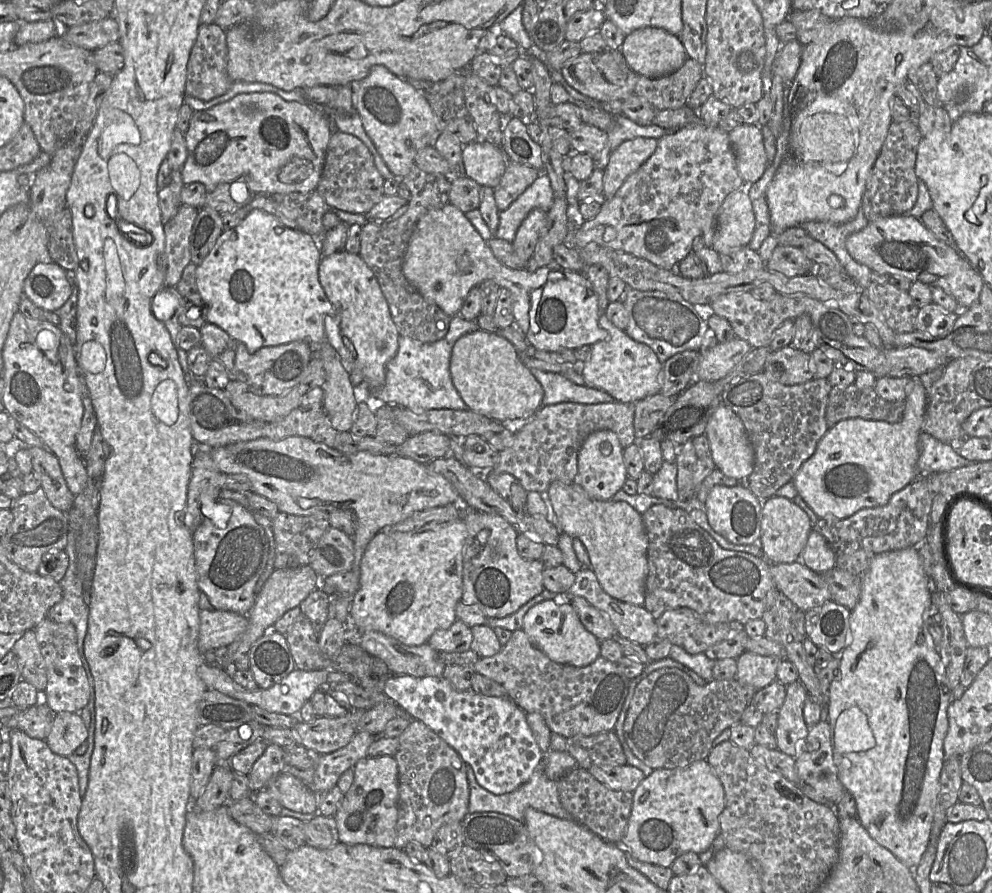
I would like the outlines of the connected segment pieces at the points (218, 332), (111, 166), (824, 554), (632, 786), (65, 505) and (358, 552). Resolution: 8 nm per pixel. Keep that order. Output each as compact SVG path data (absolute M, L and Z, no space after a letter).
M205 323L201 328L201 336L202 341L201 344L206 349L206 351L210 354L212 359L217 360L223 364L225 369L230 374L230 380L231 380L231 372L234 369L235 365L235 356L236 356L236 348L238 341L231 338L226 331L221 329L219 326L213 324L213 323Z
M125 153L113 155L108 161L108 173L116 200L135 194L140 185L140 171L130 156Z
M811 530L800 562L816 573L825 573L835 567L836 558L826 539L820 533Z
M628 764L592 766L587 770L610 789L628 792L634 792L646 777L640 769Z
M27 447L32 458L33 473L40 481L50 503L62 512L68 512L74 503L58 458L47 448Z
M291 436L280 440L272 440L269 438L258 438L251 441L243 441L237 442L234 444L222 446L222 447L215 447L209 448L208 453L210 454L211 459L214 461L220 472L224 474L245 474L250 482L251 482L251 491L261 496L264 496L274 502L279 512L284 512L292 515L311 515L317 511L327 511L331 512L333 510L342 509L342 510L352 510L356 514L356 531L353 538L354 541L354 562L352 566L352 573L353 573L353 583L351 588L346 594L339 594L339 595L332 595L330 597L329 602L329 618L334 617L343 623L347 616L350 613L350 608L353 602L354 594L359 587L359 579L360 579L360 564L365 553L365 550L369 543L371 542L372 538L382 530L385 526L391 526L397 524L401 521L404 521L408 517L412 516L414 513L418 511L423 511L425 509L434 508L445 506L447 504L456 504L462 507L469 507L464 500L460 497L456 489L453 485L442 475L433 471L429 466L428 463L420 463L418 461L412 460L410 458L401 457L397 455L384 455L384 454L373 454L370 452L357 452L357 453L344 453L333 448L330 448L322 443L316 443L312 441L310 438L301 437L301 436Z

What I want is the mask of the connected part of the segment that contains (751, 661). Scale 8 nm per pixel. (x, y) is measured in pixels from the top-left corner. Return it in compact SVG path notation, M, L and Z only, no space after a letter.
M744 651L737 659L736 680L762 689L776 680L776 671L781 659L774 656L761 656Z

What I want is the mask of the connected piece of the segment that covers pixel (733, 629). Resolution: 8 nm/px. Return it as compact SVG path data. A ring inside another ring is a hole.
M687 607L665 611L656 619L659 638L667 639L690 654L704 653L714 644L733 637L743 624L732 621L711 624Z

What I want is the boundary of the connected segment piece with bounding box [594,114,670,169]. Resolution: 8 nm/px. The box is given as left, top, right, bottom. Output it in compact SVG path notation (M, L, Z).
M623 114L613 115L611 128L607 131L609 145L602 150L599 160L594 161L595 168L605 169L608 165L611 153L626 140L636 137L659 139L669 132L669 130L654 123L643 126L637 124Z

